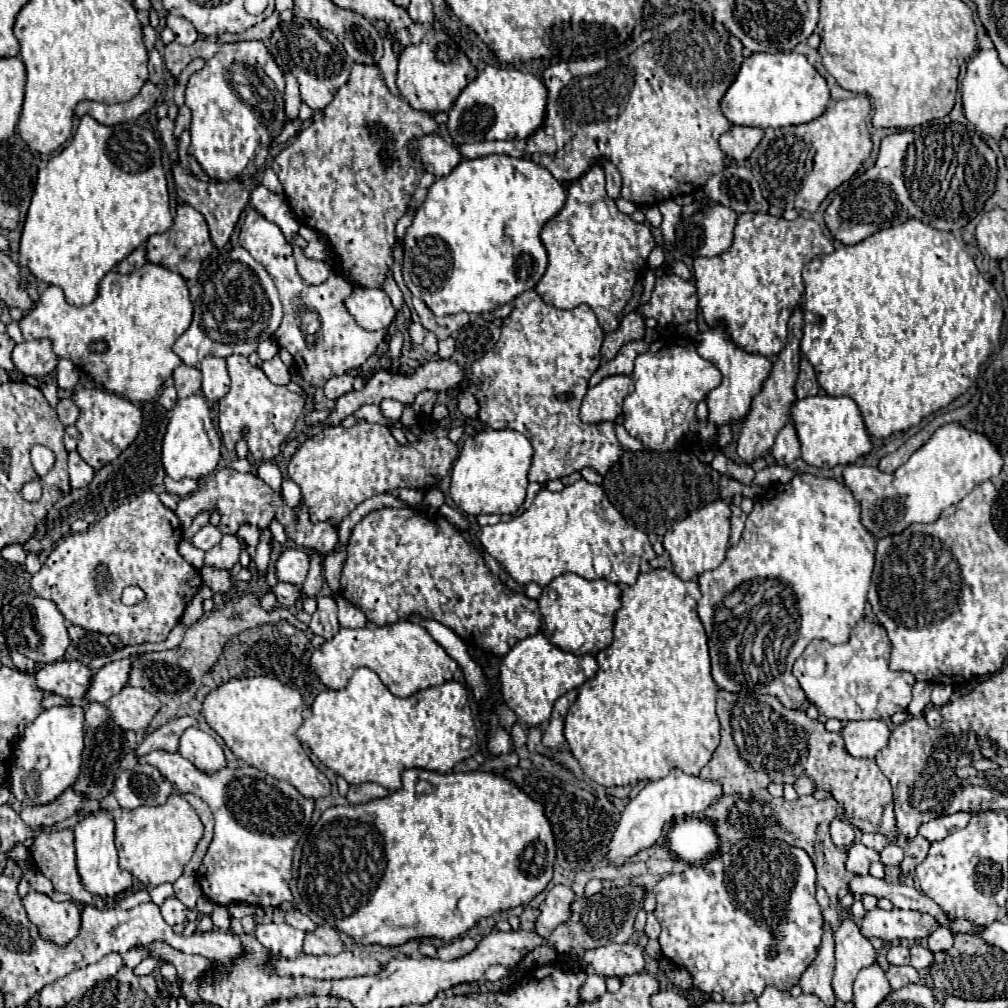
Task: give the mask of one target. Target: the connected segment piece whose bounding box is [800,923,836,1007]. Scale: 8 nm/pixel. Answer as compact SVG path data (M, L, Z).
M824 923L824 935L818 949L816 959L808 965L808 969L800 977L800 987L804 993L818 995L828 1007L834 1007L834 991L832 991L832 971L834 971L834 939L832 929Z

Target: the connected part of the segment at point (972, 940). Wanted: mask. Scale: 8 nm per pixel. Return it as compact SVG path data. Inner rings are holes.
M958 933L954 947L934 955L932 963L934 989L942 989L948 995L962 999L992 999L1002 997L1002 951L984 943L982 939Z

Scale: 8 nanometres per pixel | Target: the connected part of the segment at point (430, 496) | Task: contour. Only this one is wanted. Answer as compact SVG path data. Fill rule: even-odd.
M426 489L424 491L424 499L428 505L432 507L440 507L444 503L444 493L440 489Z

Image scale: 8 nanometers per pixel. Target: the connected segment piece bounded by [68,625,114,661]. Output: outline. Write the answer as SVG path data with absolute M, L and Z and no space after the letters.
M70 625L68 633L70 633L70 639L72 639L72 645L80 651L84 661L92 661L94 657L114 653L114 647L112 647L112 643L108 641L106 635L84 631L82 627L76 627L76 625Z

